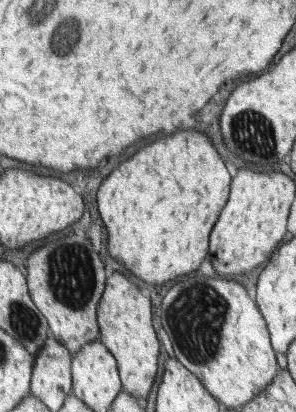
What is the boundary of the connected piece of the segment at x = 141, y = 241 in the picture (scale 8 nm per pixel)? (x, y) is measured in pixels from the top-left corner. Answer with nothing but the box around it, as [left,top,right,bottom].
[97,130,230,285]

